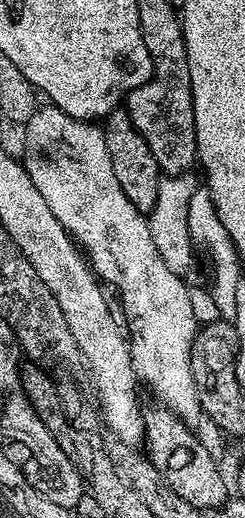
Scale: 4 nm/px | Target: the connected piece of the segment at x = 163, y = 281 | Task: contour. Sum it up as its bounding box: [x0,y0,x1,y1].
[24,106,200,424]

